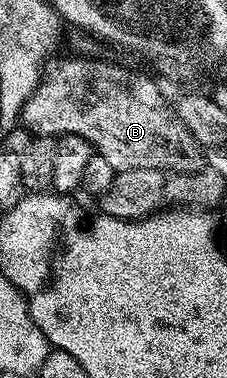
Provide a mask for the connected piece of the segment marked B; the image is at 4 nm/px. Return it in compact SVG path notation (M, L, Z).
M68 55L62 61L54 60L41 74L41 80L37 83L37 89L33 92L33 96L27 99L27 103L21 109L19 118L20 124L28 129L30 134L40 135L42 137L58 138L67 135L79 135L83 139L87 139L87 143L91 143L94 147L96 156L107 159L107 163L111 163L111 167L117 173L123 171L131 171L132 169L164 169L170 173L197 173L203 165L203 150L197 141L191 135L191 131L187 131L187 127L177 118L176 112L165 102L165 97L161 94L161 89L148 77L145 73L136 73L133 69L124 69L121 65L112 65L106 59L94 59L92 57L83 57L80 55Z

